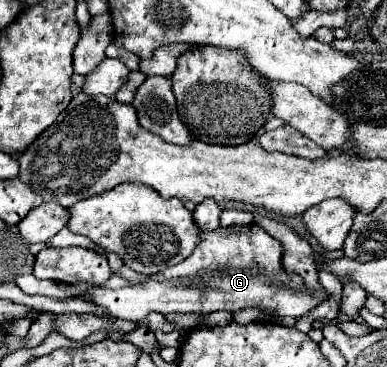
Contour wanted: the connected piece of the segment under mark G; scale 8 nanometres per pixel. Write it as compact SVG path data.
M257 224L229 226L203 232L195 252L179 266L151 274L145 282L129 282L123 288L91 288L81 298L101 306L109 316L141 324L151 312L167 314L211 314L217 310L237 312L255 308L275 316L301 318L309 314L321 300L305 286L299 274L283 268L283 244L271 238Z

